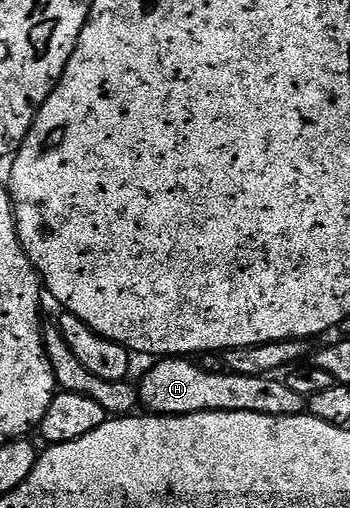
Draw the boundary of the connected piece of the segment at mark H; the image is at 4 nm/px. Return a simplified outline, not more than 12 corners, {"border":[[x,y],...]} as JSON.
{"border":[[167,356],[137,382],[155,416],[297,416],[309,399],[275,376]]}

